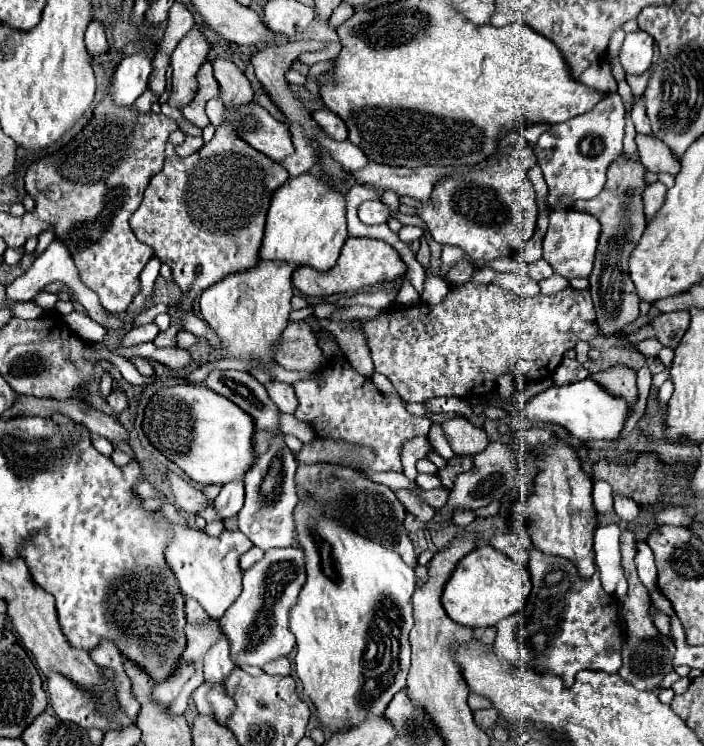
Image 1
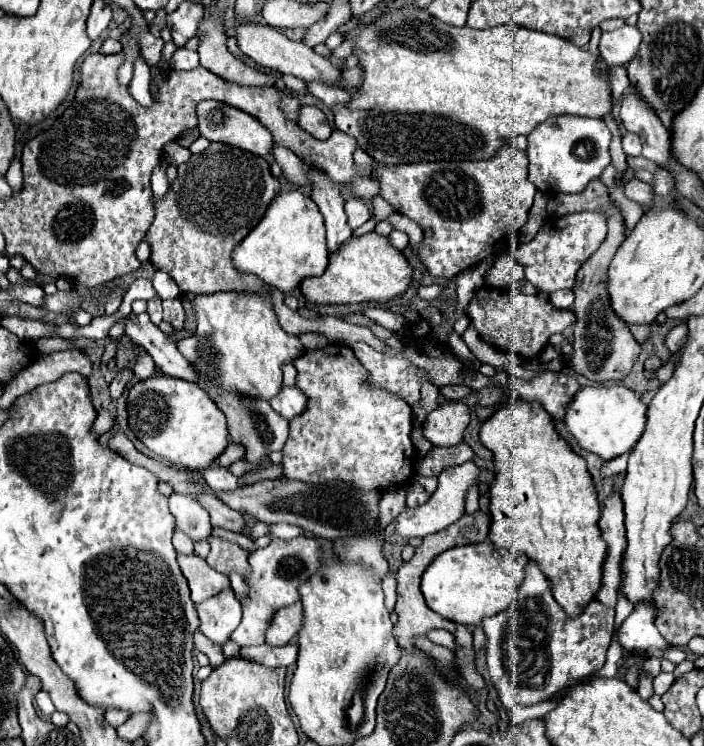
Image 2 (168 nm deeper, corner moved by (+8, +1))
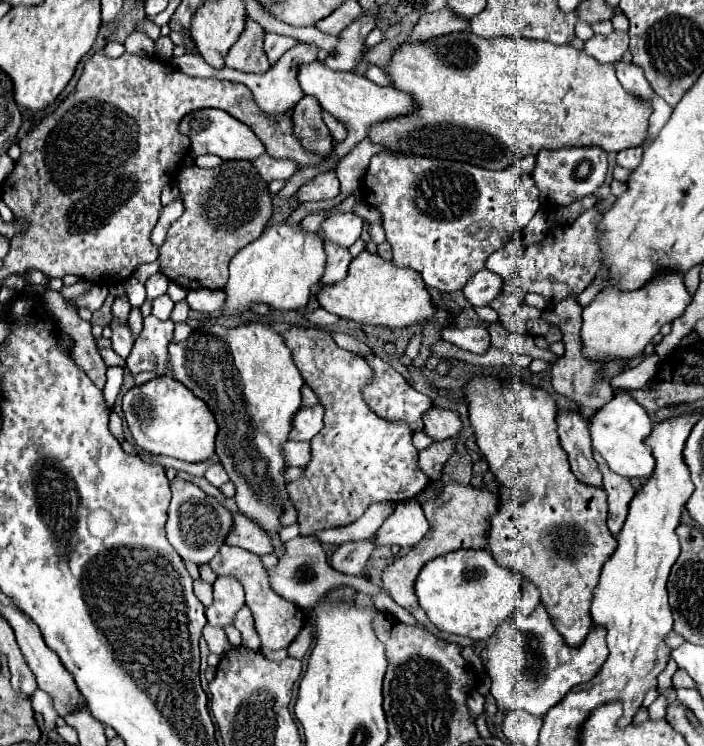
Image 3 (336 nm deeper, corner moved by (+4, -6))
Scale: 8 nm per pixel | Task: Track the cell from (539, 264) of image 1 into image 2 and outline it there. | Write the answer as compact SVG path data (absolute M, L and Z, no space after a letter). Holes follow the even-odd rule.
M503 254L488 271L488 283L494 287L504 287L508 283L520 283L524 281L524 265L512 255Z

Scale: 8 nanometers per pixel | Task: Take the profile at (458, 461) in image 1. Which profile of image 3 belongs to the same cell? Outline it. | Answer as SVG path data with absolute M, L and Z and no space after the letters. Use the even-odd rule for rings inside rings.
M450 438L442 442L434 442L432 446L420 450L420 468L426 472L426 476L432 482L442 478L442 468L452 456L452 450L454 450L454 440Z

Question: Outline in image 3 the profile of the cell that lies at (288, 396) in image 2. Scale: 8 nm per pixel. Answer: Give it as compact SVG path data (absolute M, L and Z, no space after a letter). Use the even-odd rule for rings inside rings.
M318 404L314 408L300 408L300 412L292 420L292 440L312 440L322 430L324 408Z

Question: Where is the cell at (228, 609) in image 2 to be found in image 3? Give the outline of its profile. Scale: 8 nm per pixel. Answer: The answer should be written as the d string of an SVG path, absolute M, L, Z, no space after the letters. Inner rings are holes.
M218 576L214 582L214 604L206 608L208 624L228 626L244 606L244 588L234 576Z

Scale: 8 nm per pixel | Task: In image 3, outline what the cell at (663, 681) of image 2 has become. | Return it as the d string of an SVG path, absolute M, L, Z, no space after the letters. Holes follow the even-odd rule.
M658 696L658 700L648 708L648 716L650 720L662 720L664 714L666 714L666 698L664 696Z

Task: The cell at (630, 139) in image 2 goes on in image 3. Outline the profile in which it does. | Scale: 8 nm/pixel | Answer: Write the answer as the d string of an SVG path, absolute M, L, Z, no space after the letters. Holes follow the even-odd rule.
M642 146L622 150L622 152L618 152L618 156L616 156L616 162L618 162L622 168L626 168L626 170L634 170L634 168L640 164L640 160L642 160Z

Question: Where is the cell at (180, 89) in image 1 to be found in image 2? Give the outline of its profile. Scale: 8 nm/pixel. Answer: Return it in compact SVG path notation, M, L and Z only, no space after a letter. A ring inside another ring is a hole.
M180 3L180 7L168 15L168 27L172 29L172 41L176 47L184 47L190 37L196 35L198 25L204 17L204 7L196 3Z

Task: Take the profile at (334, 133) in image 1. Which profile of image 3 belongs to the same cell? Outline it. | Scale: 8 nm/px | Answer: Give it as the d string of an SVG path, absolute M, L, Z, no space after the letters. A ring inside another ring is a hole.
M304 96L292 110L294 134L306 152L328 156L332 152L332 136L322 120L322 108L312 96Z

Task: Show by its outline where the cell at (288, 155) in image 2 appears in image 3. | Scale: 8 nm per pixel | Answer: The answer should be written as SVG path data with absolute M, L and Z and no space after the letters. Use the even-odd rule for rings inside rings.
M326 172L316 176L312 182L304 184L298 190L298 198L302 202L316 202L316 200L332 200L340 194L340 182L334 172Z

